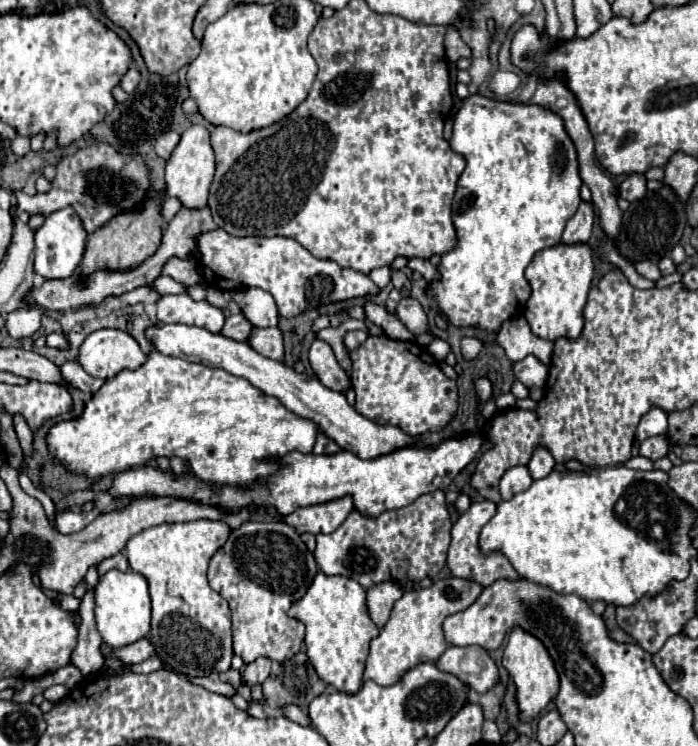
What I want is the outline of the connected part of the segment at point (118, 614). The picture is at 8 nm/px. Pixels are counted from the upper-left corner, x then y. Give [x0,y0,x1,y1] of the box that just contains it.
[96,571,150,649]

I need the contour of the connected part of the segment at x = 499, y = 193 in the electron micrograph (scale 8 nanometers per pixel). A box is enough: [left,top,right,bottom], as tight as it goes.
[430,93,580,331]

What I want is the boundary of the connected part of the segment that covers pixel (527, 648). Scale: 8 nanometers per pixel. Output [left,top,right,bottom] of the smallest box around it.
[502,629,560,723]

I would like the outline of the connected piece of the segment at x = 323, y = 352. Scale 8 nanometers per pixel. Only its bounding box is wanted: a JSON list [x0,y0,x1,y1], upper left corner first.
[308,339,350,391]

